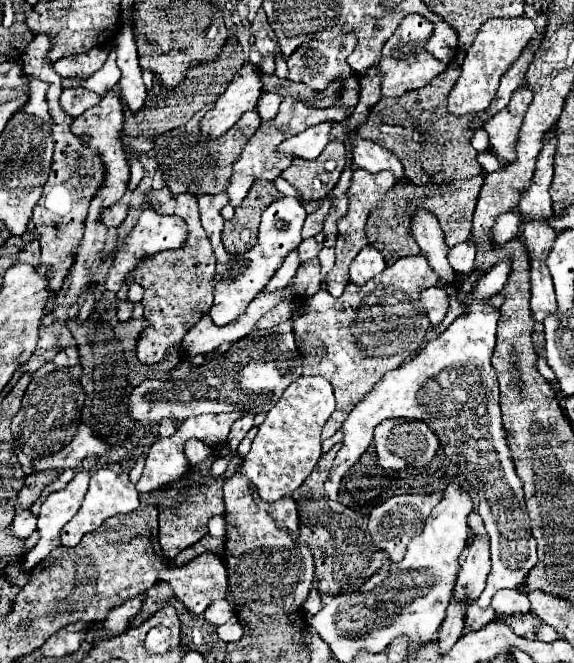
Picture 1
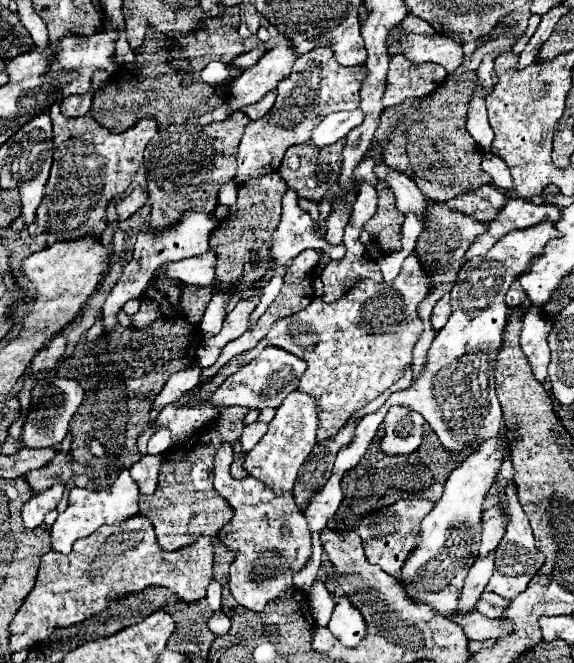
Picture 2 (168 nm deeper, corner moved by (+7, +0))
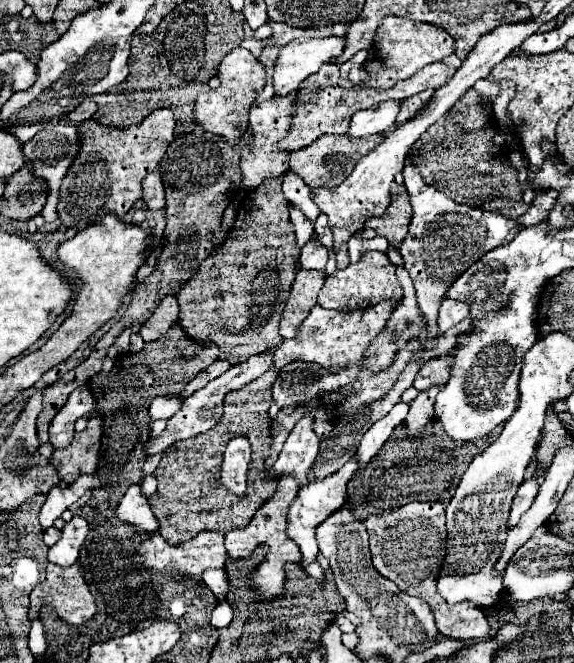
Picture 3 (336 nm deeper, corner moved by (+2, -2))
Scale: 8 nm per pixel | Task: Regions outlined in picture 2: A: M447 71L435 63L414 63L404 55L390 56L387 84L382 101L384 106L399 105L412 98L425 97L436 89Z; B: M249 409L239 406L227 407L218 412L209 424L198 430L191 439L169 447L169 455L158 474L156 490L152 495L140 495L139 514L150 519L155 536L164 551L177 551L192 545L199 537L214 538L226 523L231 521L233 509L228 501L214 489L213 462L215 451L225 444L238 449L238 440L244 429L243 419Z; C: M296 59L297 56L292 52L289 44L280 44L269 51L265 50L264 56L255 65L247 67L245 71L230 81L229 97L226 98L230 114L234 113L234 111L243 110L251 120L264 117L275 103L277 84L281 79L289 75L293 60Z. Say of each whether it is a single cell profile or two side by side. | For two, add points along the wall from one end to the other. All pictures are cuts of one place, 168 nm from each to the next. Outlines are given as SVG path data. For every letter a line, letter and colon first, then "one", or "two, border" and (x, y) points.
A: one
B: one
C: two, border (274, 90), (270, 90), (243, 110)

